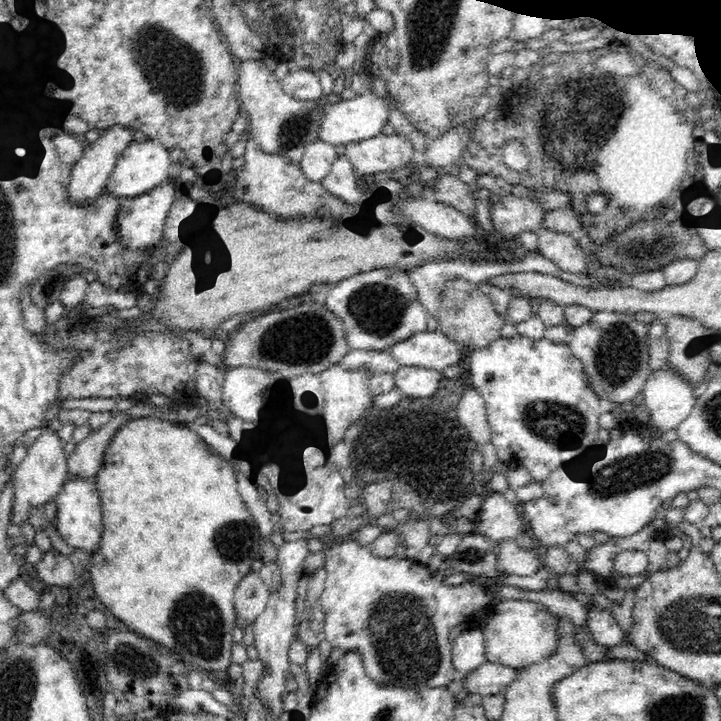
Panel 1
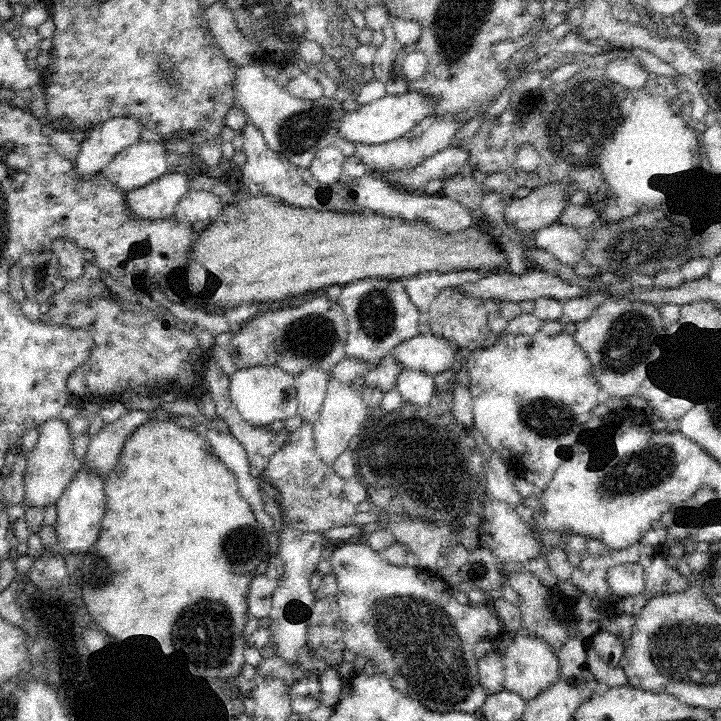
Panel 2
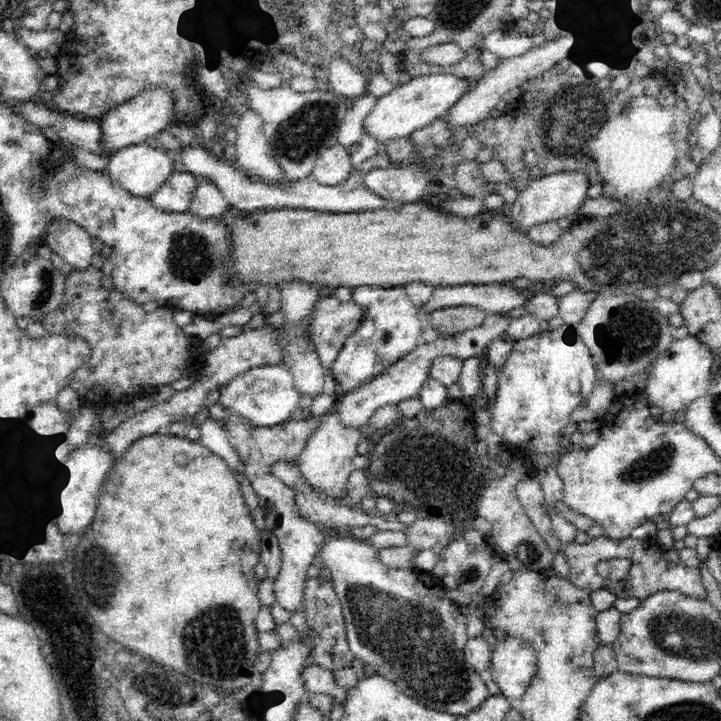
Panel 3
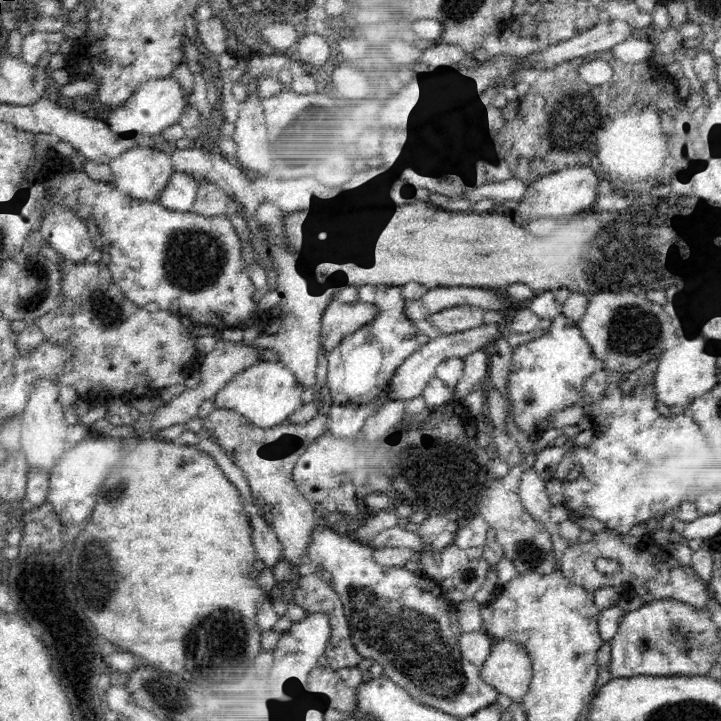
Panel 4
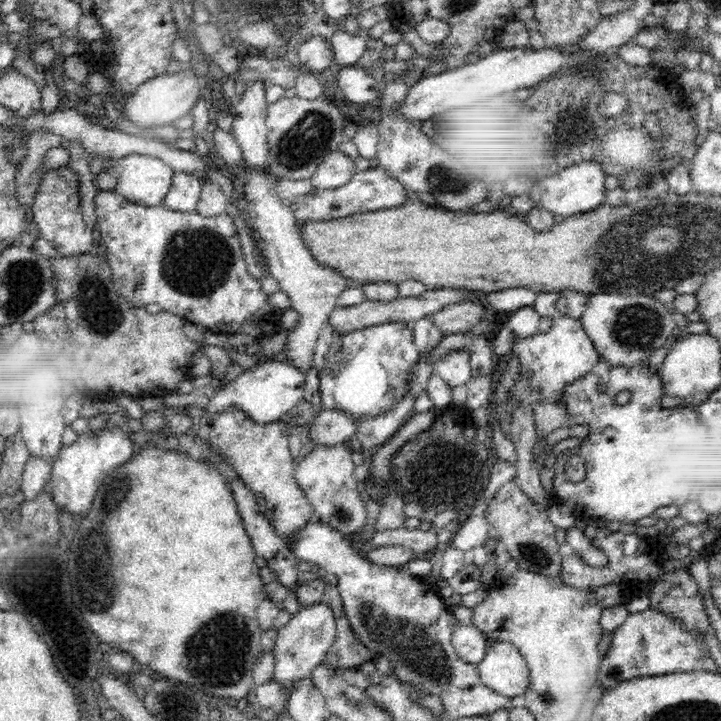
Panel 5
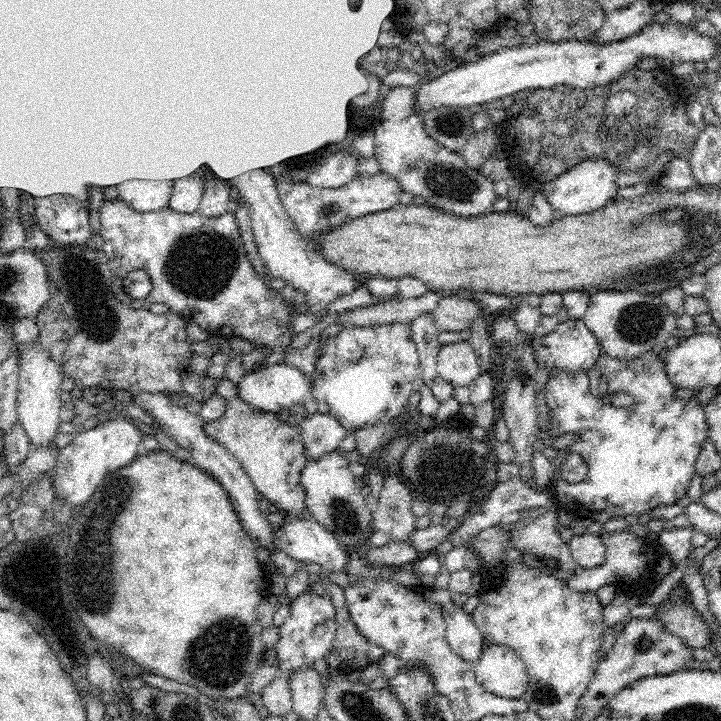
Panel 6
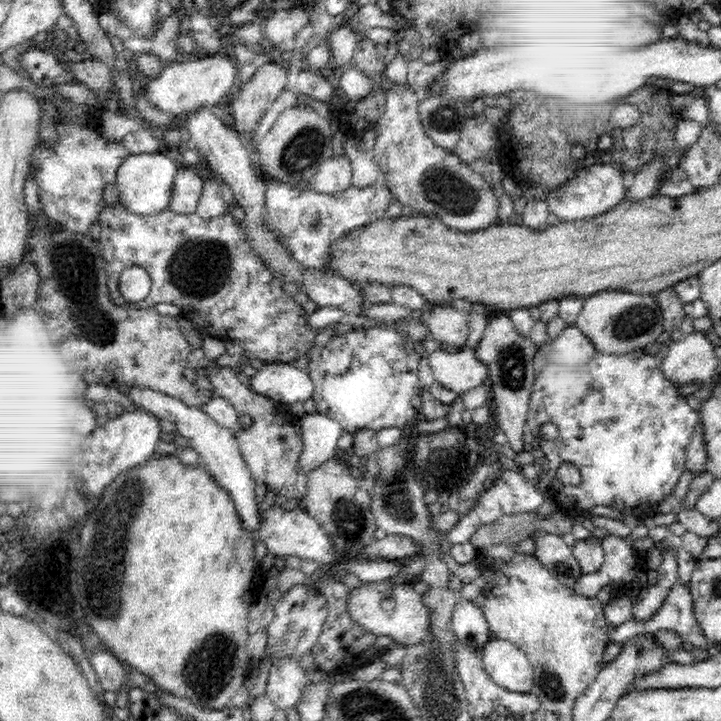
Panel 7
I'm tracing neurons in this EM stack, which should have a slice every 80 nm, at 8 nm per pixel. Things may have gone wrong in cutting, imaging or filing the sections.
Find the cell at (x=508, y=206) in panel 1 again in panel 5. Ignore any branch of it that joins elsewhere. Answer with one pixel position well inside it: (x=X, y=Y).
(x=580, y=189)

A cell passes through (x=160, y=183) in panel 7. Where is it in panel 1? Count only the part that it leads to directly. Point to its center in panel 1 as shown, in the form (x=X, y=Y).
(x=142, y=167)

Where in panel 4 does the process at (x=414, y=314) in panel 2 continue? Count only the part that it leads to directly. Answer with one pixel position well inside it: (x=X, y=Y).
(x=360, y=369)

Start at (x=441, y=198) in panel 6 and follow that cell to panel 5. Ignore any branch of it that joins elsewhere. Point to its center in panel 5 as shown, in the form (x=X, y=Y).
(x=421, y=165)

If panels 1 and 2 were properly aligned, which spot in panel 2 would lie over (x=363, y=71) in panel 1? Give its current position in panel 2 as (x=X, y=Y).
(x=378, y=75)

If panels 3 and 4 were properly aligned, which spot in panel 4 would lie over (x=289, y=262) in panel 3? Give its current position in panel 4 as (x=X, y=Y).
(x=289, y=262)

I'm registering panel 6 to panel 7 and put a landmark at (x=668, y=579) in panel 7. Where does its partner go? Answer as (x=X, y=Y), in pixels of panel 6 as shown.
(x=674, y=570)

